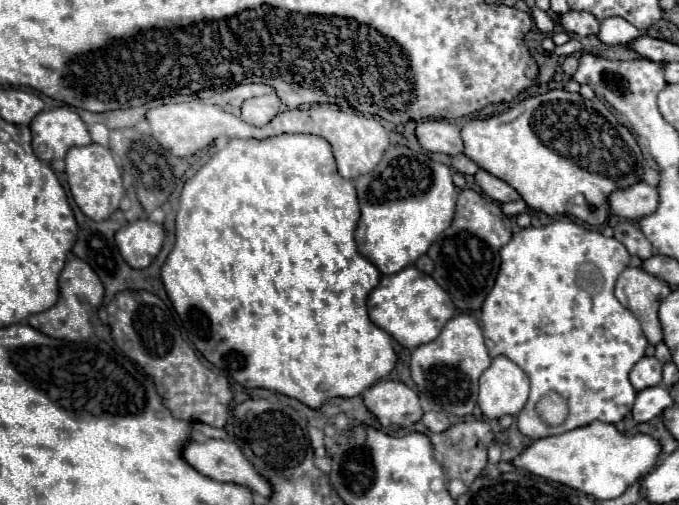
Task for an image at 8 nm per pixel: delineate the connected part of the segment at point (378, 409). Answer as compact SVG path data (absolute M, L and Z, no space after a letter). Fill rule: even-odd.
M381 380L363 392L367 410L385 430L403 430L421 420L419 396L401 382Z

